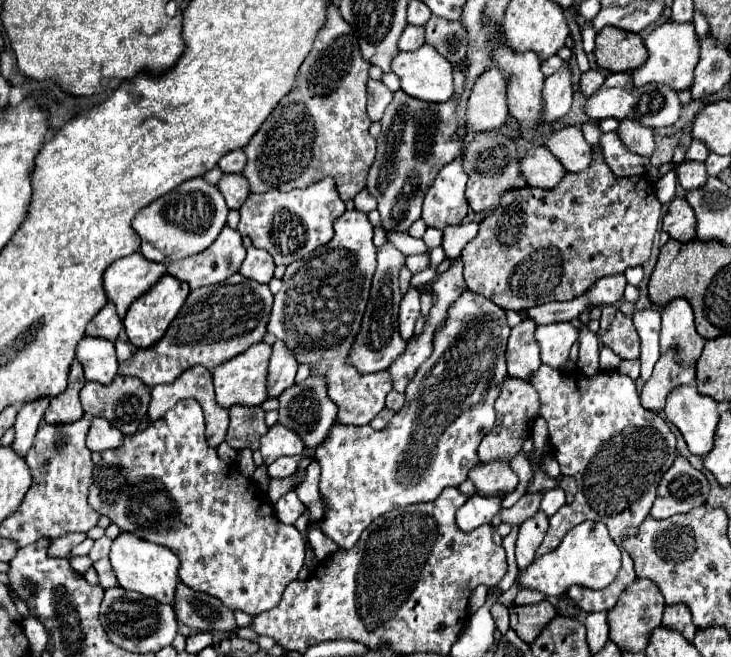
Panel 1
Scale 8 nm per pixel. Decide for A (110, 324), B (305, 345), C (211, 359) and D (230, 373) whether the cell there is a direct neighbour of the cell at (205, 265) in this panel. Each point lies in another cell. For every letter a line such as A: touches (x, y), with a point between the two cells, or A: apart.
A: apart
B: apart
C: touches (215, 283)
D: apart

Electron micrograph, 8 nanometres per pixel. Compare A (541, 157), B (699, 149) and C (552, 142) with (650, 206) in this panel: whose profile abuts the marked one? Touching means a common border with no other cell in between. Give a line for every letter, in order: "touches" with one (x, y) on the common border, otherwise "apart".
A: touches (547, 188)
B: apart
C: touches (587, 167)

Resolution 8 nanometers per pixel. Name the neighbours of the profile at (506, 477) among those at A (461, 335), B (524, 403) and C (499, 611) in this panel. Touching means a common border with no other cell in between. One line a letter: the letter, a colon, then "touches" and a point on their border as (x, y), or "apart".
A: touches (471, 469)
B: touches (494, 461)
C: apart

